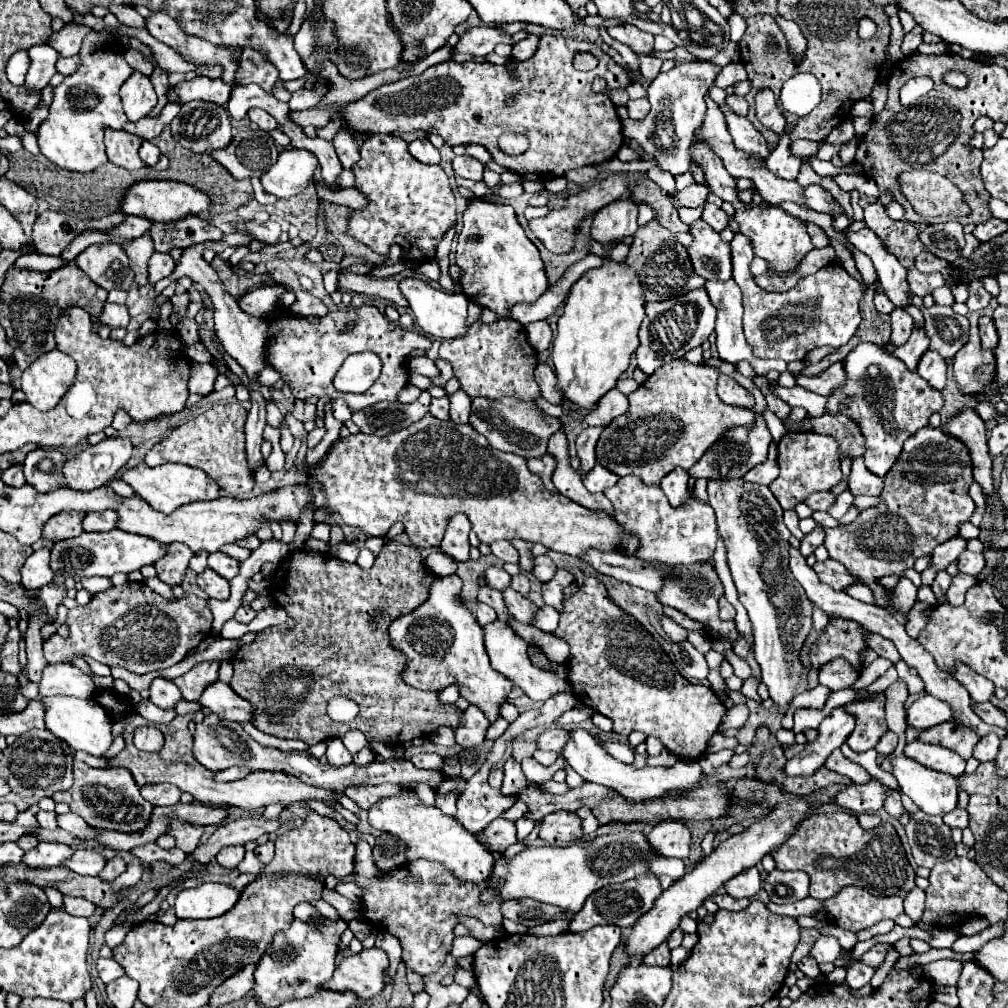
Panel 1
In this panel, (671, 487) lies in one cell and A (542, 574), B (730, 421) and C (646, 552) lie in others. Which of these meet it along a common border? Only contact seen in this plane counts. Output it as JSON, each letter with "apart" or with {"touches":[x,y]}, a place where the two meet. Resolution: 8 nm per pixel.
{"A":"apart","B":{"touches":[672,471]},"C":{"touches":[669,500]}}

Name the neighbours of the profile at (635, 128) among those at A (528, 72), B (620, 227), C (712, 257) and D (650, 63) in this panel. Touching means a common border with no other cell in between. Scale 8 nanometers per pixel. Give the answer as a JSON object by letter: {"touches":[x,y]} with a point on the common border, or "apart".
{"A":{"touches":[621,128]},"B":"apart","C":"apart","D":{"touches":[654,77]}}

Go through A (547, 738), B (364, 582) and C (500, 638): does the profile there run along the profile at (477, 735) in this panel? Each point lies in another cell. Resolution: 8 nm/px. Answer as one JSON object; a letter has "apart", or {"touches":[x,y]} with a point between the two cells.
{"A":"apart","B":{"touches":[460,721]},"C":"apart"}

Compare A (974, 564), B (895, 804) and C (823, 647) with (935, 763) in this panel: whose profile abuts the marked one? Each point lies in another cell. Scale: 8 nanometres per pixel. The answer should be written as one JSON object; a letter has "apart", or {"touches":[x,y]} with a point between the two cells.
{"A":"apart","B":"apart","C":"apart"}

